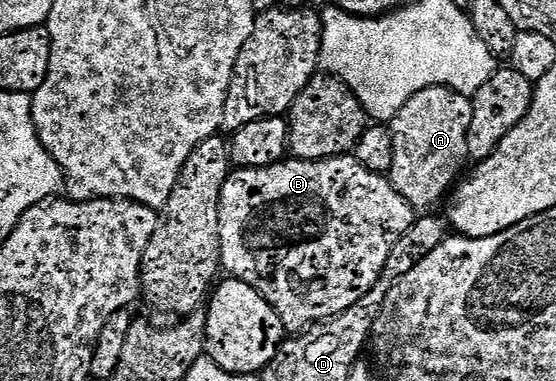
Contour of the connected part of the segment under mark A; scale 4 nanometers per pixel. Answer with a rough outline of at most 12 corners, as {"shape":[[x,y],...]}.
{"shape":[[416,92],[393,117],[387,179],[413,209],[444,201],[469,151],[470,101]]}

